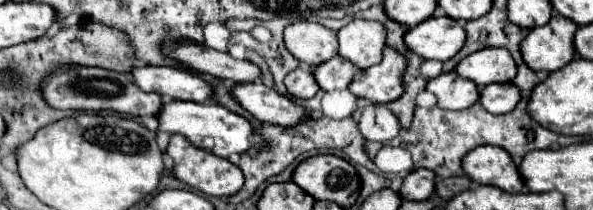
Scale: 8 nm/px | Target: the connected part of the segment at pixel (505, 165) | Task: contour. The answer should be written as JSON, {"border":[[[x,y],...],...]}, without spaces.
{"border":[[[494,145],[478,147],[466,153],[466,159],[462,159],[462,169],[470,181],[478,185],[494,185],[506,193],[518,193],[524,189],[512,157]]]}

